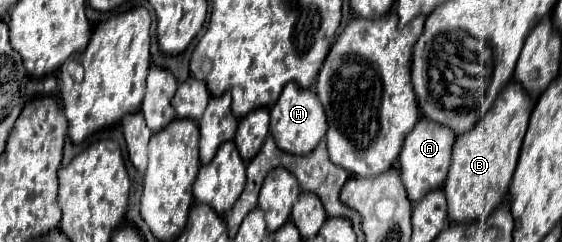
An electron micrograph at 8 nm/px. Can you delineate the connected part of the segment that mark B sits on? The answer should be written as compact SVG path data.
M509 83L503 93L499 93L493 107L479 119L479 123L455 139L451 169L443 183L447 215L451 221L463 223L487 219L487 215L491 215L503 201L519 159L531 111L533 103L529 95L517 83Z

